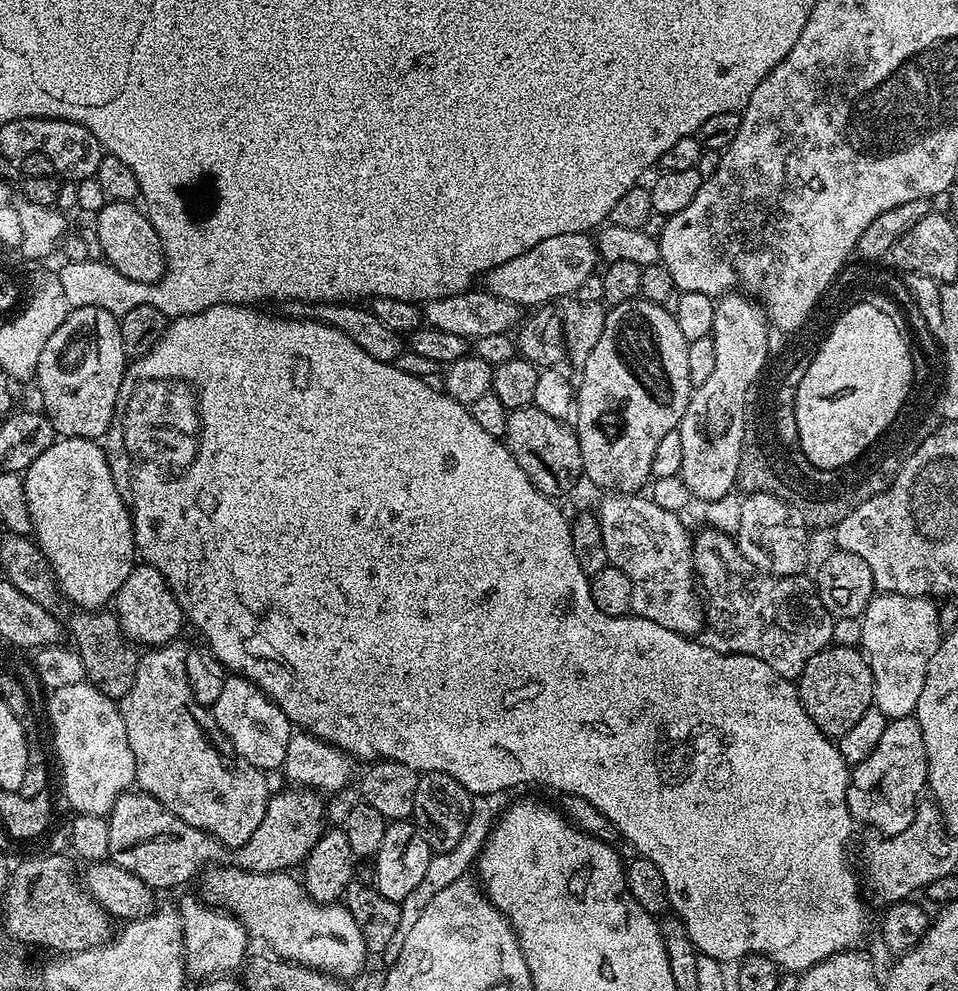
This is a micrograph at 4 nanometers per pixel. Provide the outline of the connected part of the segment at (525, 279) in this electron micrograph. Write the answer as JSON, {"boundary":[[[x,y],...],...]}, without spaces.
{"boundary":[[[589,233],[558,234],[538,242],[524,254],[492,268],[485,275],[484,286],[496,297],[506,298],[522,308],[544,303],[547,305],[564,296],[575,295],[586,278],[595,273],[599,260],[595,239]]]}

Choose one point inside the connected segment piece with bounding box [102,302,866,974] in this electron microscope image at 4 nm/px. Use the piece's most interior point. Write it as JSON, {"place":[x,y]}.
{"place":[346,537]}

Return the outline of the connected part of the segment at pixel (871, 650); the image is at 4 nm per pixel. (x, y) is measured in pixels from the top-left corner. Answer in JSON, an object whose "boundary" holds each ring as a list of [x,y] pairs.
{"boundary":[[[879,593],[873,595],[860,617],[860,644],[871,666],[873,707],[880,709],[883,715],[886,712],[905,712],[909,717],[915,711],[930,659],[937,653],[942,639],[941,629],[938,630],[935,622],[934,604],[935,601],[929,597]]]}

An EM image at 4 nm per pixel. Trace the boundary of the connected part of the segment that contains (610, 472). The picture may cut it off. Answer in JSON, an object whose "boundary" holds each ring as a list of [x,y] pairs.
{"boundary":[[[635,298],[620,303],[613,303],[607,309],[602,326],[602,338],[598,338],[594,350],[590,350],[590,358],[586,358],[582,371],[578,376],[578,387],[576,389],[576,414],[574,417],[574,431],[580,443],[580,453],[584,463],[583,475],[589,476],[594,483],[604,490],[615,490],[620,494],[636,494],[640,488],[653,479],[652,463],[654,462],[654,449],[658,447],[658,441],[664,435],[677,431],[680,427],[682,414],[686,414],[686,406],[692,397],[692,383],[690,382],[690,365],[687,364],[688,346],[690,341],[682,338],[682,330],[678,330],[678,322],[675,315],[667,313],[662,304],[655,304],[643,298]]]}

